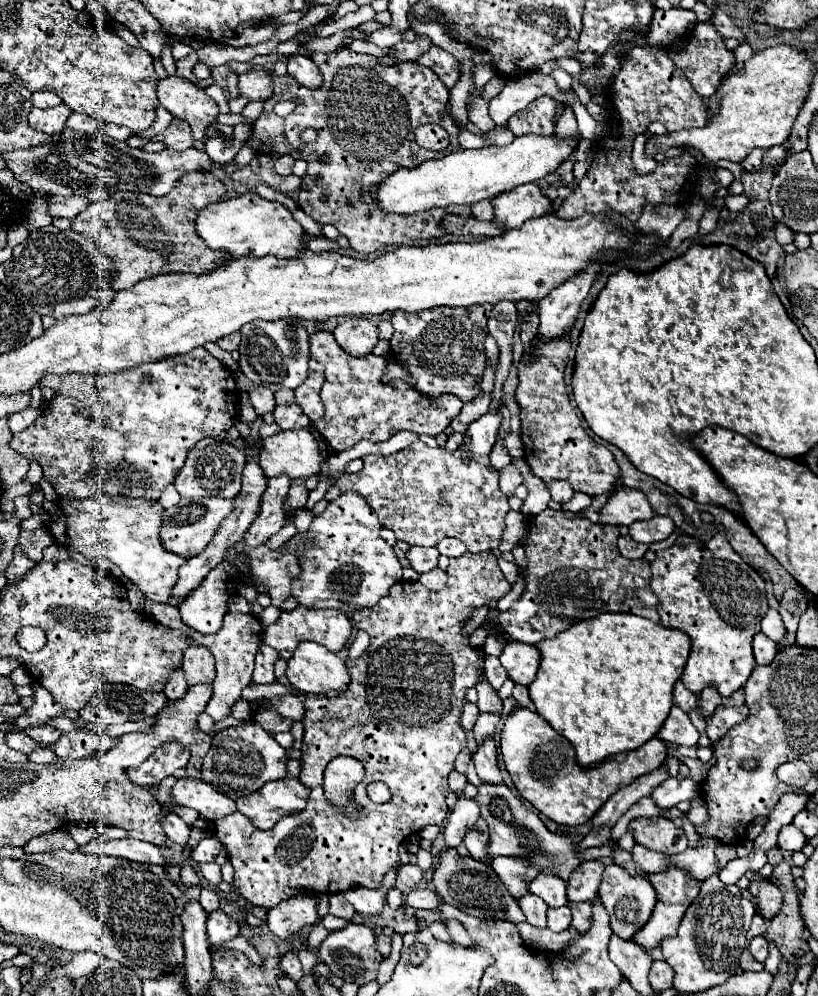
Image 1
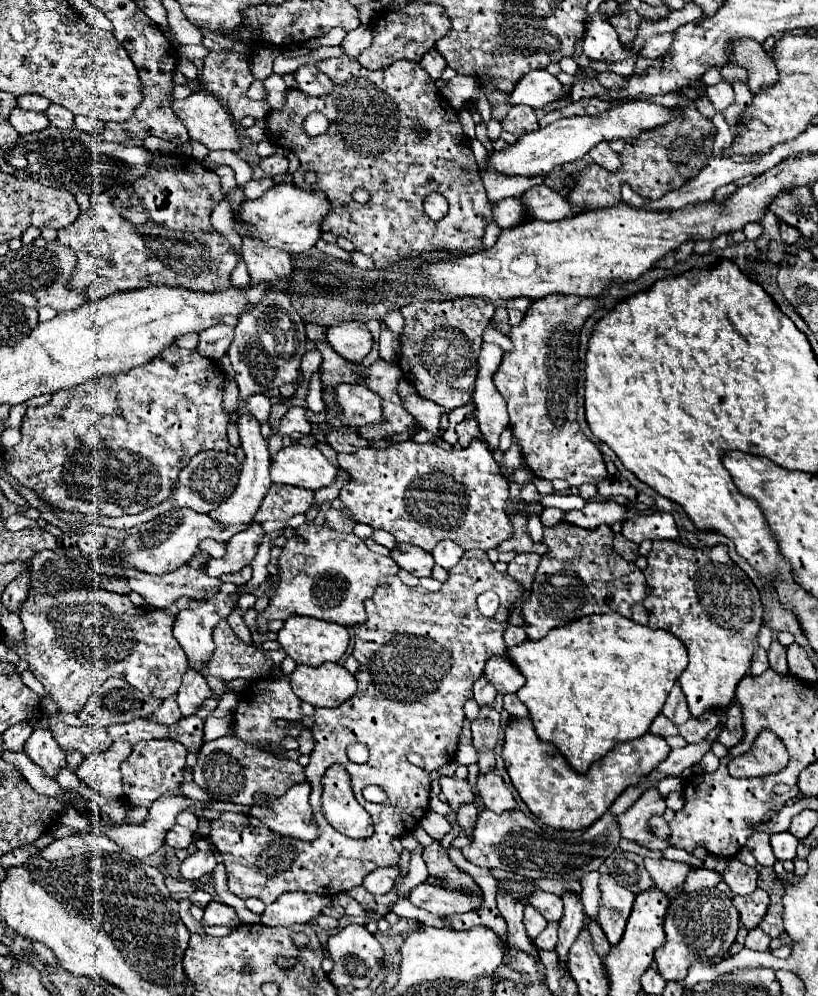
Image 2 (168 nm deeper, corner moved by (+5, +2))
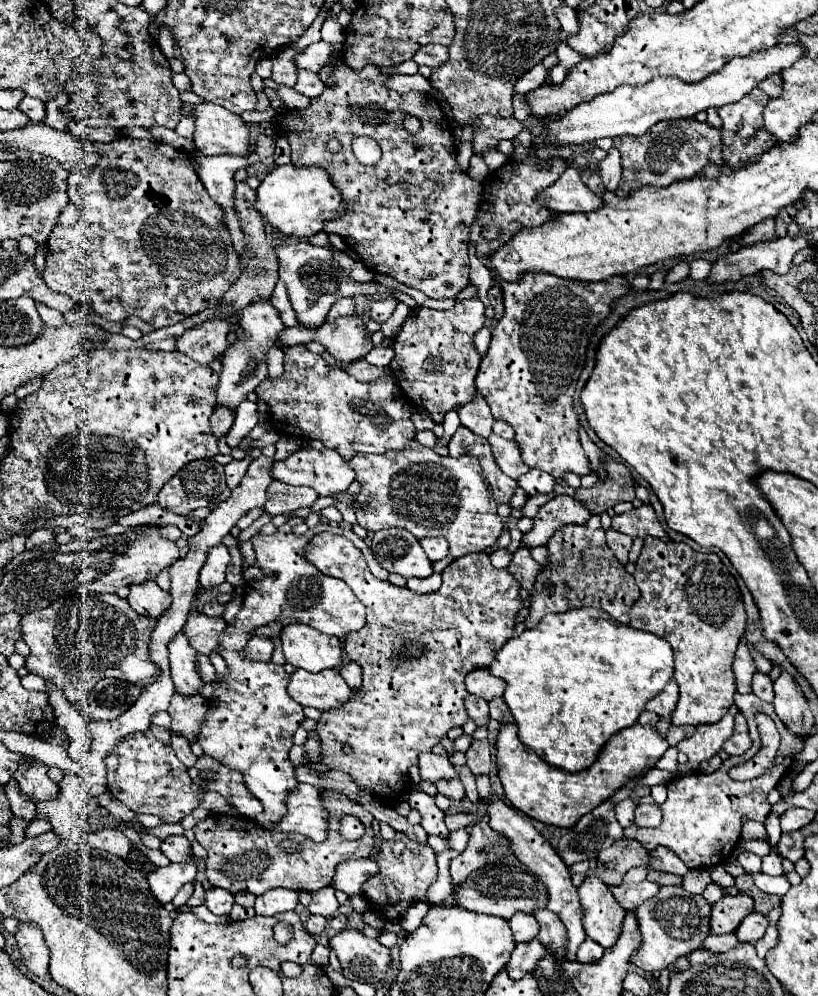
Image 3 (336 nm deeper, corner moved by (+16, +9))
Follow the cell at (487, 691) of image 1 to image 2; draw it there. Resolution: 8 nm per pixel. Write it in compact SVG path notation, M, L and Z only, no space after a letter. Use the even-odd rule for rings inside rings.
M481 708L479 718L471 724L473 746L477 750L495 750L499 740L499 712L495 708Z

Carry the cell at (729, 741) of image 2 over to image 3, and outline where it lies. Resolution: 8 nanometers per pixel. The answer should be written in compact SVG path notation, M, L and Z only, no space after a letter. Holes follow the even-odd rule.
M738 711L736 713L736 725L734 725L734 733L730 739L726 739L724 743L724 751L728 755L742 755L744 751L748 751L748 747L752 745L750 737L748 737L748 727L746 727L746 719L744 715Z

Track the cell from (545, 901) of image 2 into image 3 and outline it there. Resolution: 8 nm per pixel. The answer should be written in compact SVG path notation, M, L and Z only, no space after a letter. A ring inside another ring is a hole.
M536 909L534 917L540 925L540 933L538 939L546 945L546 947L556 947L560 959L564 957L564 925L560 923L558 915L548 911L548 909Z

